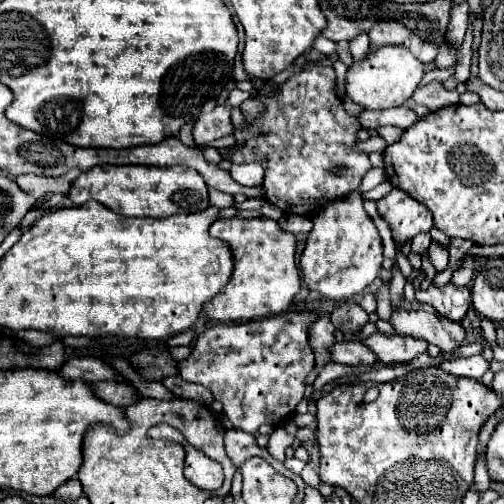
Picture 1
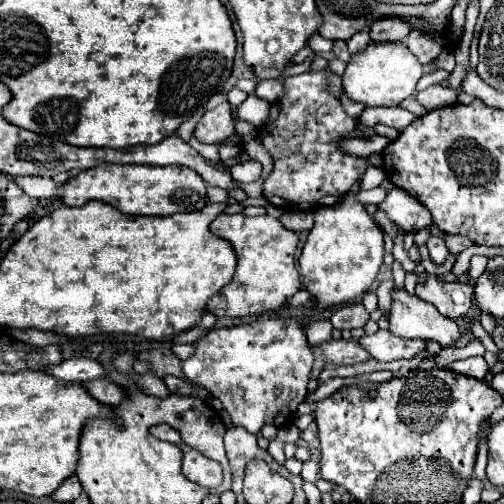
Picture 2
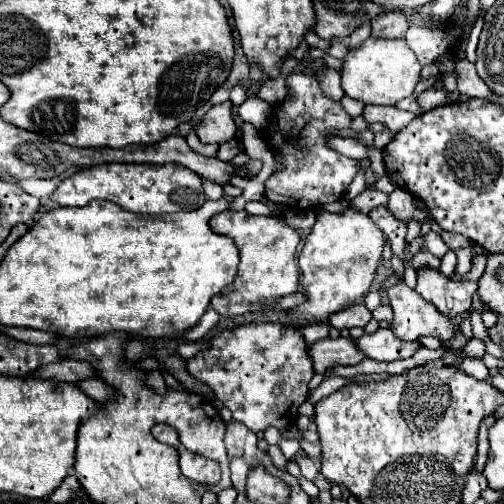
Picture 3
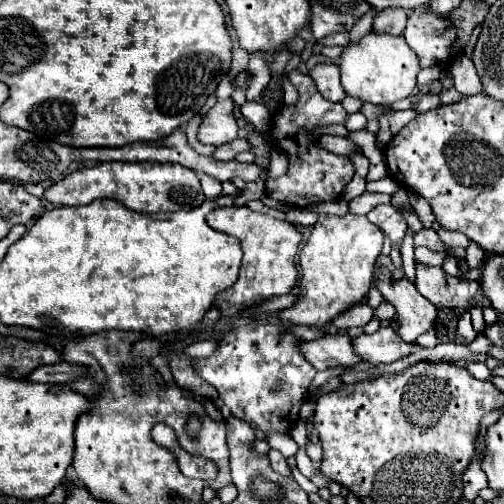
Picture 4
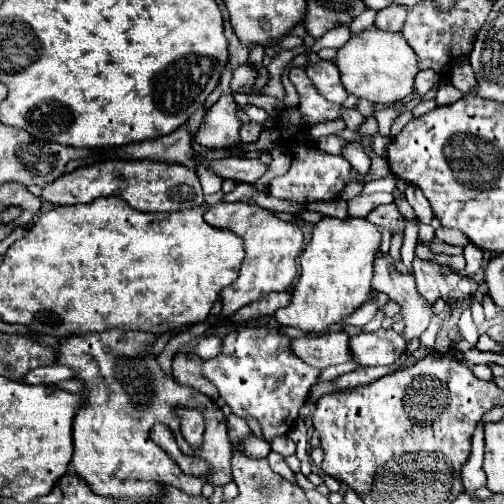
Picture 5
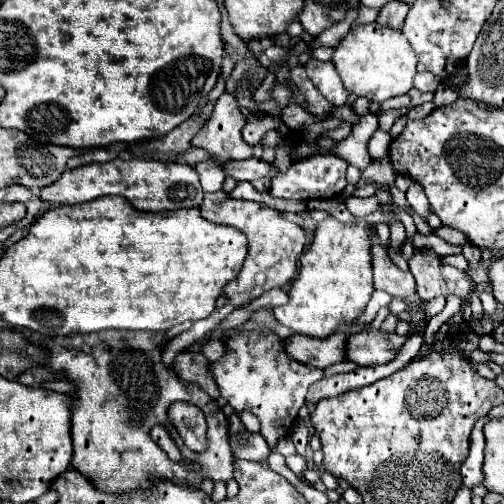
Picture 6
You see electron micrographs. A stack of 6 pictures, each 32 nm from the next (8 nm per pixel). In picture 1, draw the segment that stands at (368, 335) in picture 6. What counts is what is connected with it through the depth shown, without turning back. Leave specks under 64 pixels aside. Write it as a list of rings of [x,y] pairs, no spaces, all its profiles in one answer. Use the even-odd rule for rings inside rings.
[[[374,332],[364,340],[368,348],[372,348],[382,362],[410,362],[418,354],[424,354],[428,350],[428,342],[412,336],[384,336],[380,332]]]

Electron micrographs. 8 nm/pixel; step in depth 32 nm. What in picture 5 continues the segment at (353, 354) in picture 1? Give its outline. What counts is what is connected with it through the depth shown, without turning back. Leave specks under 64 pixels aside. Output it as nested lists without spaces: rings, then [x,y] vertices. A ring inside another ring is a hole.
[[[328,332],[328,336],[292,340],[296,356],[318,370],[324,370],[334,364],[352,362],[352,350],[348,348],[348,344],[350,338],[344,332]]]

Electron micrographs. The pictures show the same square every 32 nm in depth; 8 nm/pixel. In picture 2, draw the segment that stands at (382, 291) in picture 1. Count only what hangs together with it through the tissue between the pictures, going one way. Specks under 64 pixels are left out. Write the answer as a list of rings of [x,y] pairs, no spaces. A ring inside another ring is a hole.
[[[391,277],[388,280],[383,281],[376,291],[378,297],[378,307],[389,312],[391,308],[391,295],[390,291],[393,288],[394,281]]]

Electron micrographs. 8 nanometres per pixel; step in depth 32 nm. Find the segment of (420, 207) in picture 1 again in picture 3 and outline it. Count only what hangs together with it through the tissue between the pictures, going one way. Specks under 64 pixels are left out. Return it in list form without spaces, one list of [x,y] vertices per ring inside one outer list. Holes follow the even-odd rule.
[[[396,188],[390,196],[388,196],[388,202],[384,204],[394,218],[398,218],[400,222],[404,222],[406,226],[414,220],[418,224],[424,224],[428,220],[428,216],[424,214],[424,210],[420,210],[414,202],[414,198],[404,192],[404,188]]]

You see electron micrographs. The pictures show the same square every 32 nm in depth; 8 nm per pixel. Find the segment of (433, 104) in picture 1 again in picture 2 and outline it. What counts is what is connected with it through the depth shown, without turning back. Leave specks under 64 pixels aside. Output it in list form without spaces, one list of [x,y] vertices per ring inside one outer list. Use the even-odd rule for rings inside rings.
[[[432,84],[426,90],[416,92],[416,100],[426,108],[426,110],[436,110],[442,106],[450,106],[458,102],[458,92],[442,88],[440,84]]]

